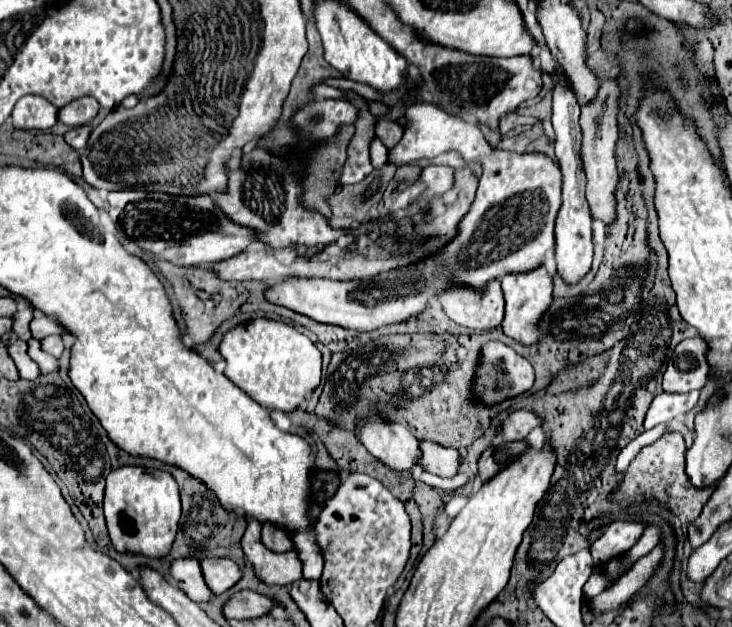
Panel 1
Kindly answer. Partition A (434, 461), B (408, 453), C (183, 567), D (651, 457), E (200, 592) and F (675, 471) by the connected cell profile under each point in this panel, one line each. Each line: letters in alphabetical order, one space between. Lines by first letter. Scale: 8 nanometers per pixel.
A
B
C E
D F

